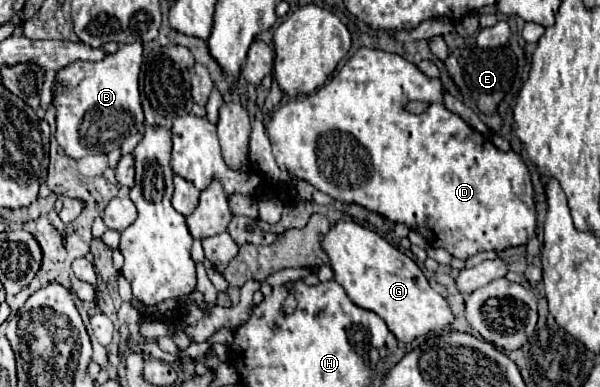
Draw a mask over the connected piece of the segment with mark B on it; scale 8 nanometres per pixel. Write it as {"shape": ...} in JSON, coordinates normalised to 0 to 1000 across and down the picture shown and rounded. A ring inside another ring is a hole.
{"shape":[[[202,114],[192,140],[165,160],[122,160],[98,181],[88,238],[95,269],[95,367],[132,413],[145,398],[178,398],[205,362],[238,331],[238,279],[232,253],[232,176],[238,160],[238,114]]]}

